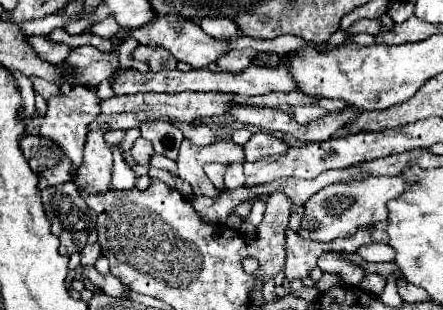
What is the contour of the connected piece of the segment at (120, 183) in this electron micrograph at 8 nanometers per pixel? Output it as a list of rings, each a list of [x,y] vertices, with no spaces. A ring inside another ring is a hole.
[[[112,145],[112,149],[114,149],[114,167],[112,167],[112,183],[110,183],[110,189],[130,189],[130,187],[134,187],[136,175],[126,165],[126,161],[122,157],[120,145]]]

